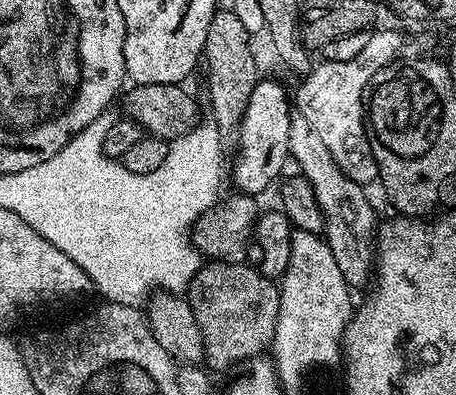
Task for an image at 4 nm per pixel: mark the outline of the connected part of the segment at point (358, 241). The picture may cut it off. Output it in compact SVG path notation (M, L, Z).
M295 114L288 129L288 145L290 159L298 162L297 170L312 185L316 193L316 201L322 210L324 238L332 249L332 257L336 257L336 265L340 265L340 273L344 273L347 284L357 289L371 282L372 268L376 263L376 228L380 219L374 216L374 207L366 196L367 188L363 184L352 181L336 165L332 153L328 153L328 145L320 141L316 129L308 125L306 118Z

